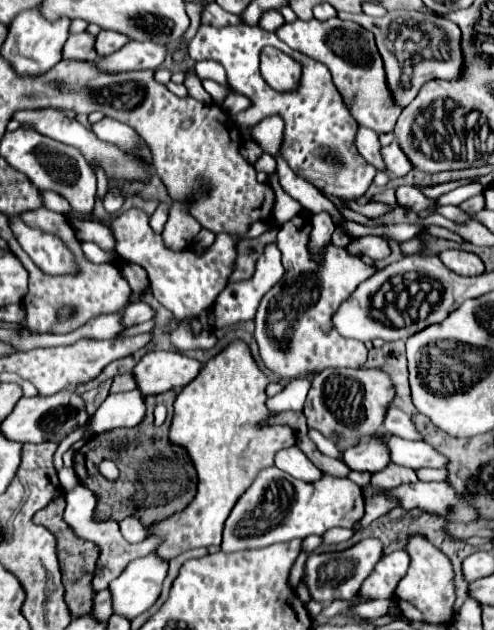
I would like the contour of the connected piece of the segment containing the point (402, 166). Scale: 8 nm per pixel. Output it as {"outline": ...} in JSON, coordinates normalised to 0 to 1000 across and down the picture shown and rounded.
{"outline":[[[796,224],[787,233],[771,237],[775,249],[779,249],[779,262],[787,262],[787,271],[804,281],[820,281],[828,271],[836,271],[836,259],[828,256],[828,249],[812,240],[808,227]]]}

